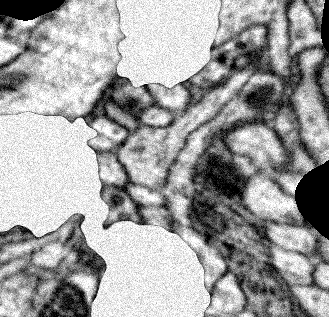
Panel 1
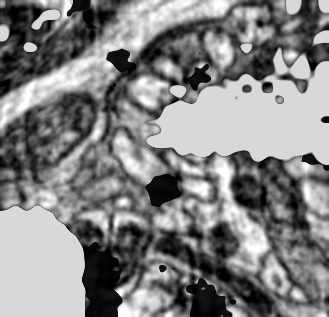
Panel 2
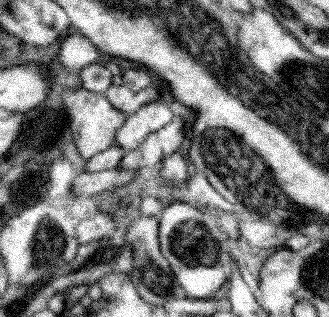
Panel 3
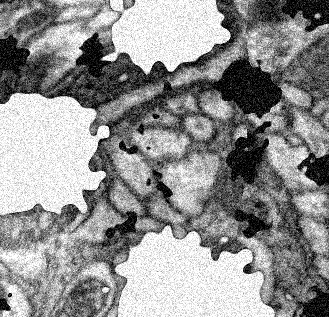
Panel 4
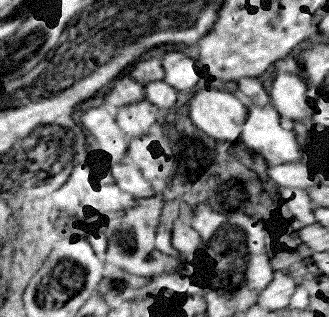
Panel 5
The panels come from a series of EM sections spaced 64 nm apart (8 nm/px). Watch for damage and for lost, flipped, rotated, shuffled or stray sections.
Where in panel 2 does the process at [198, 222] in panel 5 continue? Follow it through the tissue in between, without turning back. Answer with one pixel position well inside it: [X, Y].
[228, 232]

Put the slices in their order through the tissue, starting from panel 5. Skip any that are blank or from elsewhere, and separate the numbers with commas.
5, 4, 3, 2, 1

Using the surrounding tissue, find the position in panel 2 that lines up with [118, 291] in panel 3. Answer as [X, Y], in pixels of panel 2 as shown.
[152, 283]

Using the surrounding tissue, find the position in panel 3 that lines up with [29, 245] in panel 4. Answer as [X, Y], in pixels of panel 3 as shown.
[269, 222]

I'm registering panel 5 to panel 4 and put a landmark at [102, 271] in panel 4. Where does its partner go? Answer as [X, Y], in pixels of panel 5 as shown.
[83, 250]

